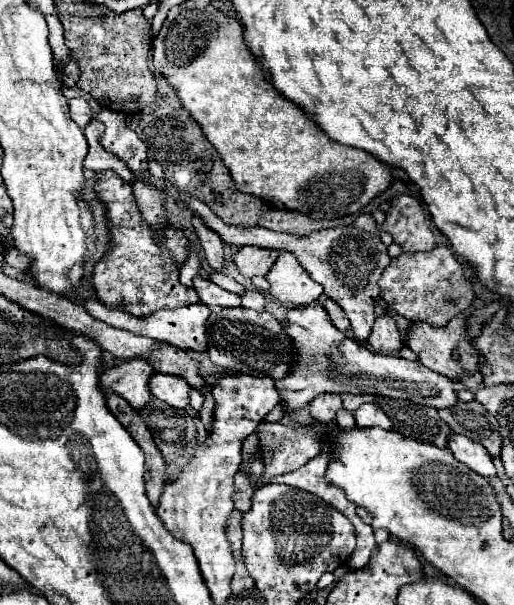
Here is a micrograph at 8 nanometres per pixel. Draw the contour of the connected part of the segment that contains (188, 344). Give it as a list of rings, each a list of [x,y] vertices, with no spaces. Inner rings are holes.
[[[88,297],[84,299],[84,309],[86,313],[90,313],[94,319],[100,319],[104,323],[108,323],[110,327],[118,327],[118,329],[126,329],[130,333],[136,335],[146,335],[152,337],[156,341],[164,341],[168,345],[174,345],[178,349],[190,349],[190,351],[200,351],[200,353],[207,350],[208,337],[206,337],[206,321],[210,315],[210,309],[206,305],[188,305],[188,307],[180,307],[180,309],[162,309],[150,317],[130,317],[128,313],[116,311],[116,309],[108,309],[106,305],[102,305],[98,299]]]

